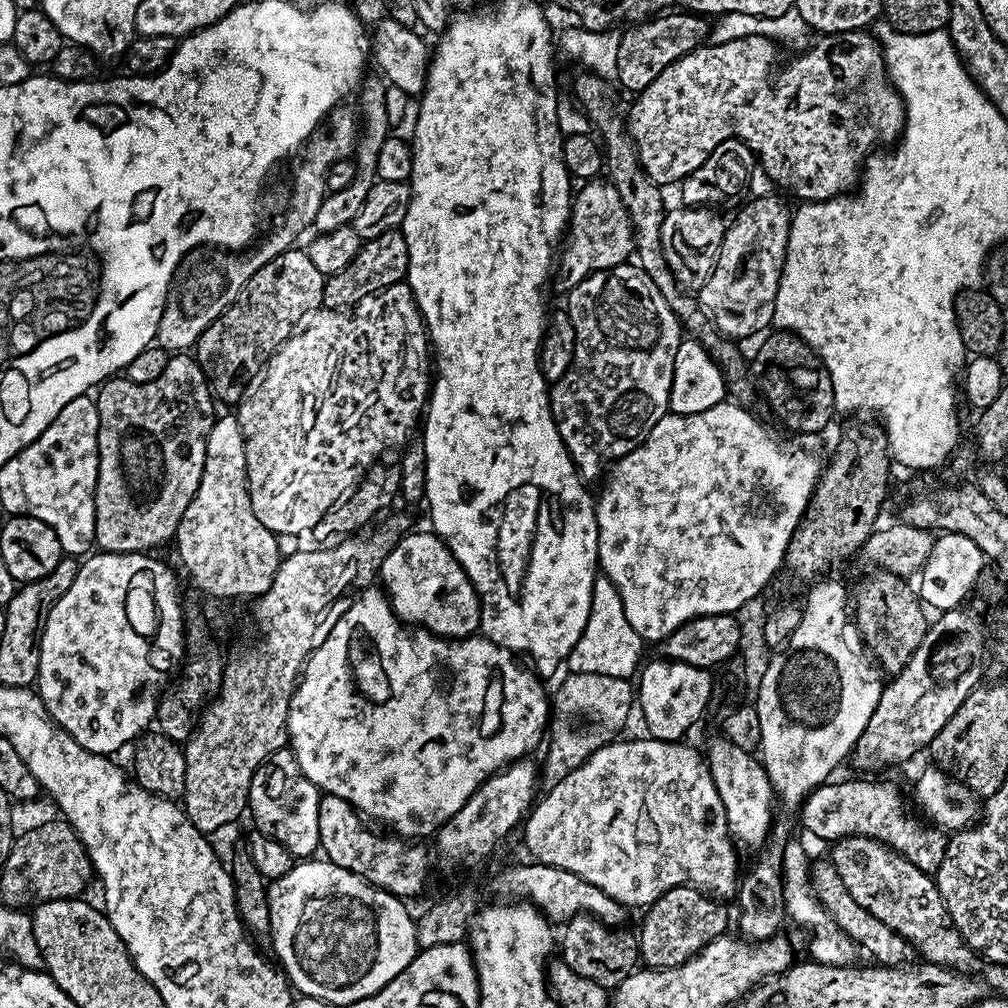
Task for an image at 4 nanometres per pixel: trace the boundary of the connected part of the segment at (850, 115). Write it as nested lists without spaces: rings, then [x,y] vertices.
[[[867,31],[846,32],[839,36],[836,34],[824,34],[809,52],[796,56],[784,72],[776,76],[776,48],[777,41],[768,39],[767,36],[743,36],[737,40],[721,40],[719,42],[708,42],[694,49],[693,52],[678,58],[672,65],[667,66],[659,74],[654,82],[646,89],[639,92],[632,104],[632,109],[626,112],[626,123],[628,132],[636,144],[640,155],[642,166],[651,180],[655,180],[661,186],[672,184],[675,180],[684,180],[691,172],[696,172],[704,163],[708,164],[713,152],[720,144],[727,140],[740,140],[753,152],[759,167],[764,167],[764,172],[780,188],[785,188],[792,196],[797,196],[797,201],[811,202],[814,200],[829,200],[835,196],[851,193],[860,183],[862,169],[865,160],[877,151],[876,143],[892,146],[899,141],[904,133],[904,100],[900,91],[893,86],[888,79],[888,69],[884,67],[884,49],[881,48],[879,40],[875,35]]]

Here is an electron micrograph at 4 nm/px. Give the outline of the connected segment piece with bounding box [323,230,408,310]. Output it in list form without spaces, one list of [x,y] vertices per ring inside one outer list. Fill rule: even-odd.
[[[389,230],[373,237],[373,240],[365,239],[361,243],[354,262],[350,262],[346,270],[325,279],[323,307],[333,310],[351,309],[362,298],[401,283],[407,277],[408,247],[403,231]]]

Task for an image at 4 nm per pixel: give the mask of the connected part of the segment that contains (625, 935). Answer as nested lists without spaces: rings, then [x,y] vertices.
[[[575,916],[563,925],[564,941],[559,941],[559,955],[571,968],[584,978],[590,978],[609,990],[637,971],[640,959],[640,942],[635,931],[620,932],[619,927],[609,926],[594,916]]]

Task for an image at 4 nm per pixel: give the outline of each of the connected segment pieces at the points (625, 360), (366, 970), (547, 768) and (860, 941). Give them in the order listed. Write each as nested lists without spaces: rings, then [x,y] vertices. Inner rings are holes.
[[[632,262],[619,264],[607,272],[591,272],[567,293],[566,300],[567,318],[576,327],[576,345],[568,373],[551,385],[552,416],[576,463],[576,471],[585,481],[599,481],[606,466],[634,451],[663,416],[669,415],[674,354],[678,354],[682,325],[652,279]]]
[[[326,858],[301,859],[299,862],[293,863],[292,869],[286,874],[282,874],[282,878],[271,881],[268,884],[268,905],[270,906],[270,926],[272,927],[272,952],[284,975],[288,977],[293,989],[300,996],[325,1000],[333,1004],[333,1006],[340,1006],[340,1004],[350,1006],[354,1002],[358,1002],[362,998],[370,998],[375,992],[382,990],[382,986],[386,986],[398,974],[402,974],[402,970],[406,970],[408,963],[416,957],[418,951],[416,941],[417,921],[414,919],[414,916],[408,913],[408,908],[404,904],[407,903],[401,897],[391,896],[389,892],[374,887],[358,874],[354,874],[350,870],[342,870],[342,866],[334,866]]]
[[[570,672],[566,674],[566,678],[563,680],[560,688],[555,692],[552,698],[552,710],[555,716],[553,717],[553,720],[551,721],[549,730],[548,730],[548,739],[546,742],[546,748],[548,744],[548,750],[546,752],[546,756],[544,758],[544,764],[541,763],[540,766],[540,786],[543,791],[548,791],[550,789],[553,789],[554,786],[558,786],[559,782],[562,782],[562,779],[566,778],[567,774],[572,772],[572,770],[576,769],[578,766],[582,764],[586,760],[586,758],[594,752],[596,749],[600,749],[602,745],[611,743],[614,735],[617,735],[619,732],[618,730],[622,729],[624,724],[627,722],[630,712],[634,710],[635,704],[636,704],[636,688],[635,685],[627,678],[622,677],[614,677],[614,676],[606,676],[604,674],[590,674],[590,673],[574,673]],[[576,719],[582,719],[582,720],[588,720],[590,724],[586,726],[578,726],[574,724],[573,720]]]
[[[824,860],[816,865],[810,872],[810,879],[813,886],[813,895],[819,901],[824,909],[831,914],[832,920],[839,928],[847,934],[855,943],[864,951],[864,949],[872,954],[879,965],[883,967],[899,967],[907,960],[908,952],[911,953],[911,945],[907,940],[902,938],[896,931],[891,930],[890,926],[881,922],[879,918],[875,918],[870,912],[850,895],[850,890],[842,881],[838,874],[837,867],[834,866],[831,860]]]

